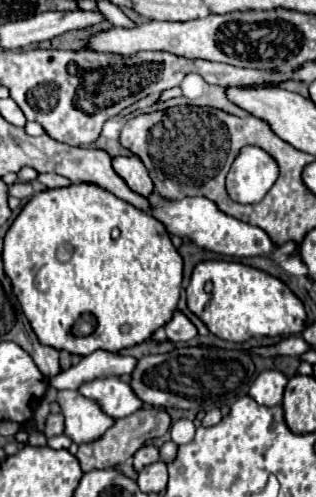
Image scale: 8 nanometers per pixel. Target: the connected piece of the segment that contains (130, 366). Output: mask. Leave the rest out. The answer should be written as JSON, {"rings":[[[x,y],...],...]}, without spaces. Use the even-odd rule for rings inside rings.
{"rings":[[[95,351],[87,357],[83,357],[77,365],[71,369],[61,371],[59,375],[49,379],[49,385],[55,389],[79,389],[83,383],[91,379],[105,379],[105,377],[121,377],[131,375],[135,369],[137,359],[119,355],[119,353],[107,353],[107,351]]]}

